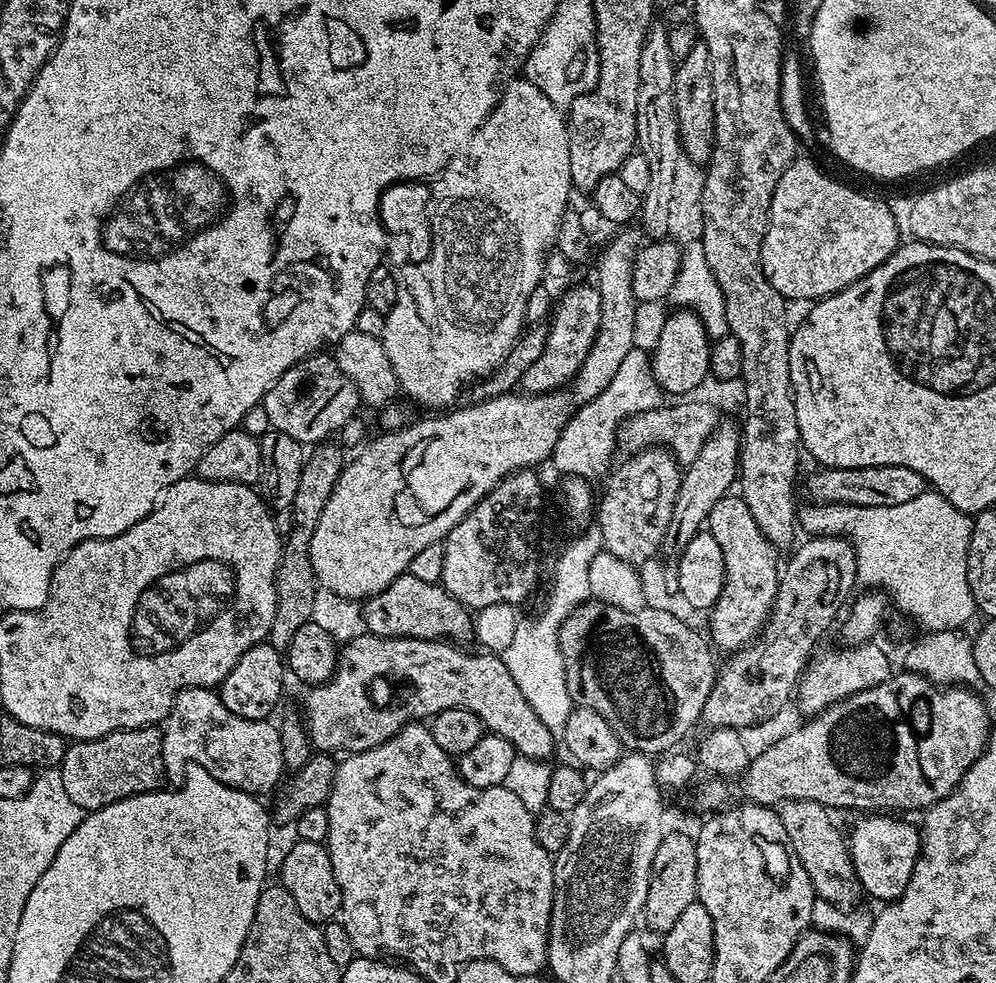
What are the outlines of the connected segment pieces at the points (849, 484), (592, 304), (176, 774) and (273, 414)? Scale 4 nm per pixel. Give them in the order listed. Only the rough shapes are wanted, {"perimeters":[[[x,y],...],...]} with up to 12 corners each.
{"perimeters":[[[910,466],[826,468],[808,480],[822,504],[902,506],[926,490]],[[591,283],[557,299],[546,350],[525,393],[576,379],[594,346],[602,302]],[[182,690],[162,722],[167,783],[192,765],[271,793],[280,729],[238,718],[219,691]],[[328,354],[298,361],[263,405],[273,429],[323,444],[362,408]]]}

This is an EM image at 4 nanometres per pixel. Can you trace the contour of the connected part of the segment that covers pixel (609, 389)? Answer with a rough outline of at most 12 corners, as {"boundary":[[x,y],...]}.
{"boundary":[[633,346],[610,386],[558,434],[550,464],[607,477],[616,433],[661,407],[651,355]]}

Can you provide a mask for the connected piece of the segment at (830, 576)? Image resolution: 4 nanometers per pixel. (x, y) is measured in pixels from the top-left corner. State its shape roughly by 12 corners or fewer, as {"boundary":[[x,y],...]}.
{"boundary":[[842,536],[783,565],[772,615],[723,661],[703,723],[745,730],[790,704],[856,587]]}

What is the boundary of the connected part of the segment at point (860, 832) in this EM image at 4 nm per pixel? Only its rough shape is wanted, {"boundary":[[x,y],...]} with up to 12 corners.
{"boundary":[[904,820],[850,832],[861,889],[879,902],[906,890],[918,832]]}

